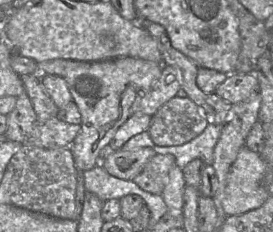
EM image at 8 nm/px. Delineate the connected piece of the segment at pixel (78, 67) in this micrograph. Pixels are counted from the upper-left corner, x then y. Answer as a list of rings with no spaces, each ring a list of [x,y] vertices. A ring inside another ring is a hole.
[[[135,57],[96,62],[54,59],[37,63],[38,75],[56,75],[65,79],[81,113],[80,132],[70,146],[78,171],[85,172],[97,165],[100,151],[110,144],[117,130],[131,116],[136,99],[144,96],[158,81],[162,66],[162,63]]]

